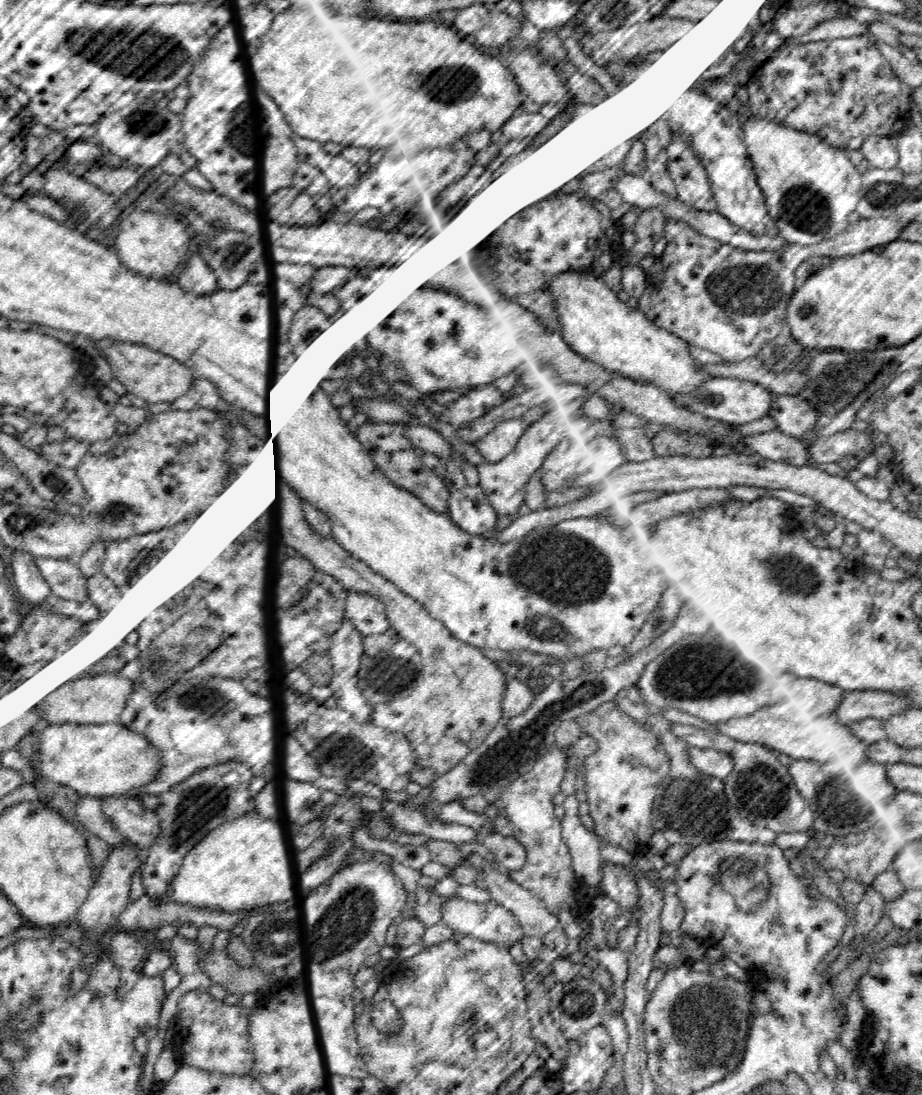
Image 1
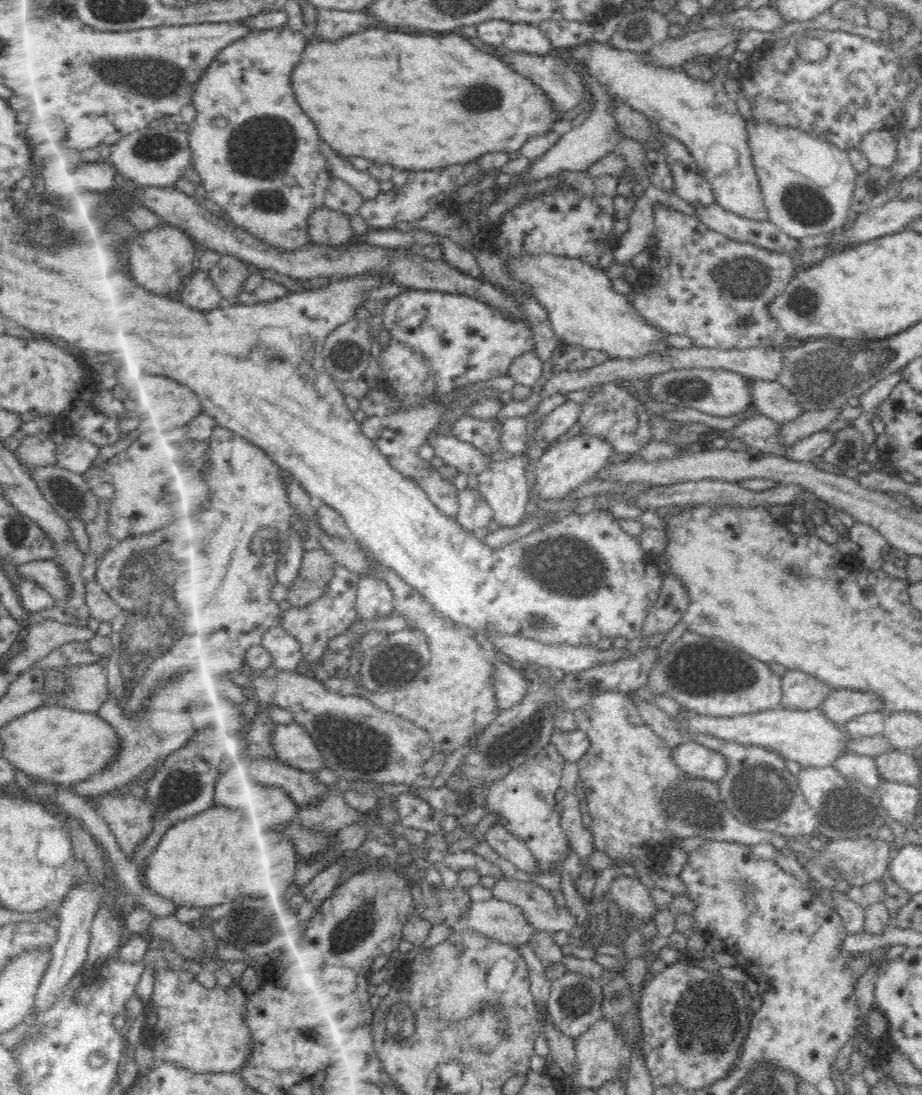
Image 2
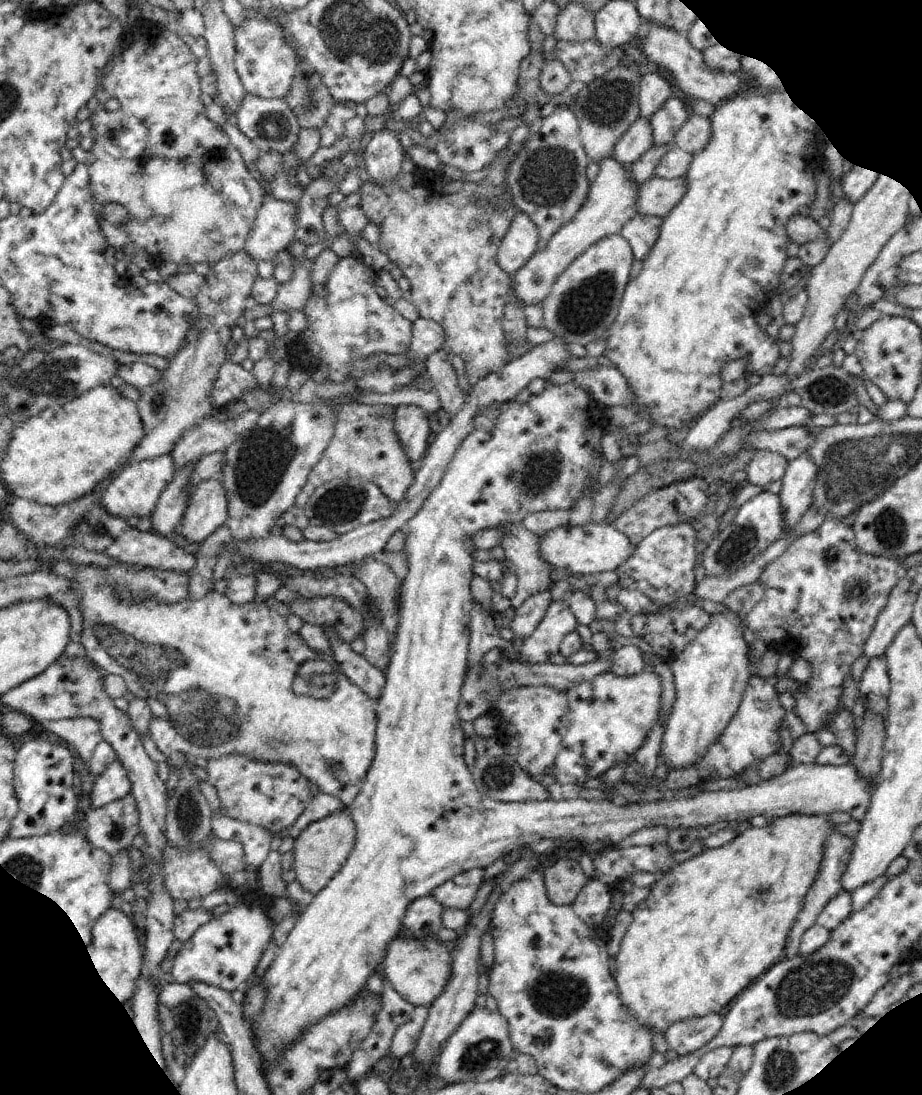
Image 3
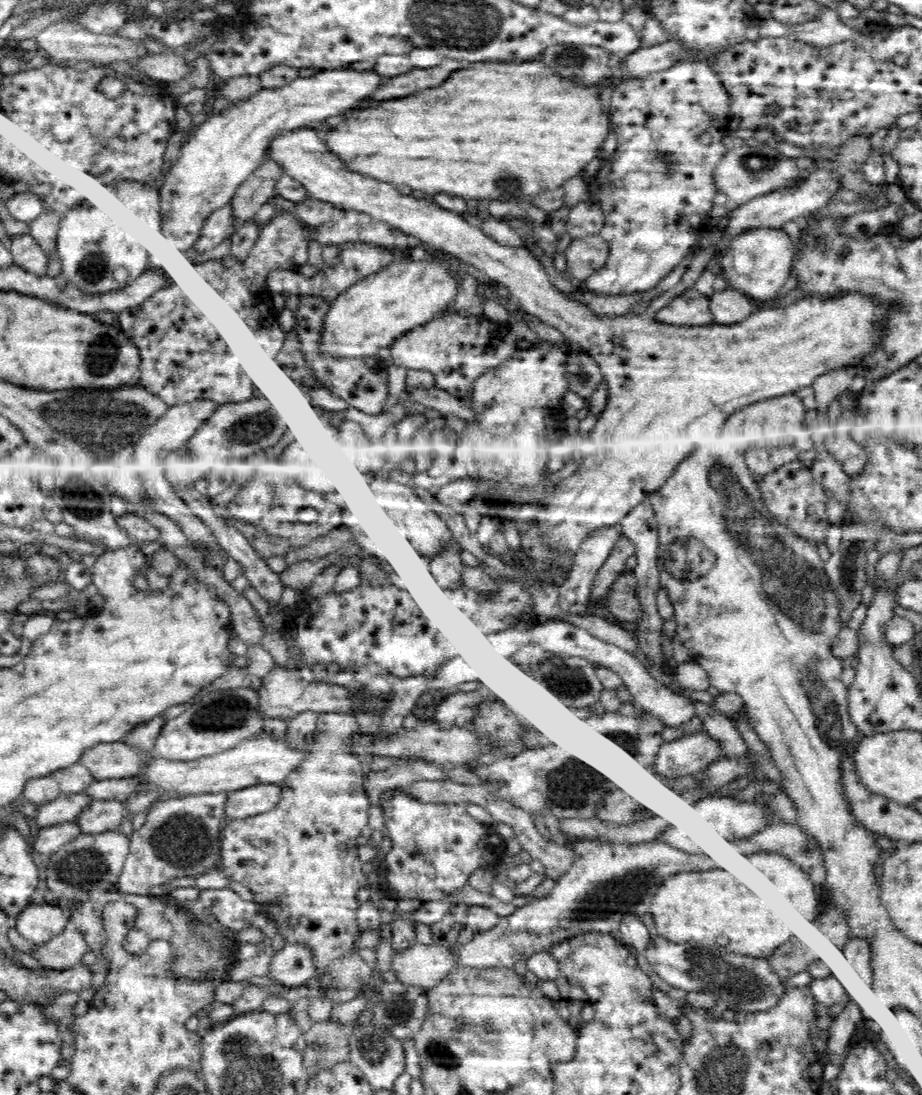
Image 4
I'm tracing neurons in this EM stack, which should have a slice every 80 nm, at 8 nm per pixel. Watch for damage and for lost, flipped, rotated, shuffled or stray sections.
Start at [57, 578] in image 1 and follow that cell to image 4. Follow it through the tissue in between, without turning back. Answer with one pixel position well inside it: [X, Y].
[915, 595]

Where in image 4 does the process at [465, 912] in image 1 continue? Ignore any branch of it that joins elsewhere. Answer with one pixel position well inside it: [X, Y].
[425, 966]

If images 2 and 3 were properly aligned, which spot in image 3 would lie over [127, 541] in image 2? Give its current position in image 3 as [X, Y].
[201, 753]

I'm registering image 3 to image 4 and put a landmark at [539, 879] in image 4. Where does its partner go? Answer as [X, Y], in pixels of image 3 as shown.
[240, 357]

